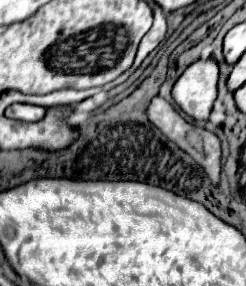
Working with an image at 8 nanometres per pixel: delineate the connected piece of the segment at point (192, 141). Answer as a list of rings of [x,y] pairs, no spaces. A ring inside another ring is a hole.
[[[154,96],[146,108],[146,118],[154,124],[170,142],[182,148],[200,164],[206,174],[218,184],[220,178],[220,140],[206,128],[198,128],[186,122],[162,96]]]

